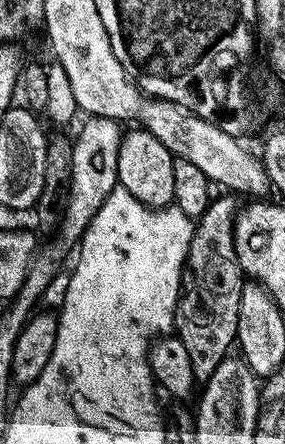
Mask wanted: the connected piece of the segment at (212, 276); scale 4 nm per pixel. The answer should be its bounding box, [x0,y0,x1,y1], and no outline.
[175,197,247,384]

